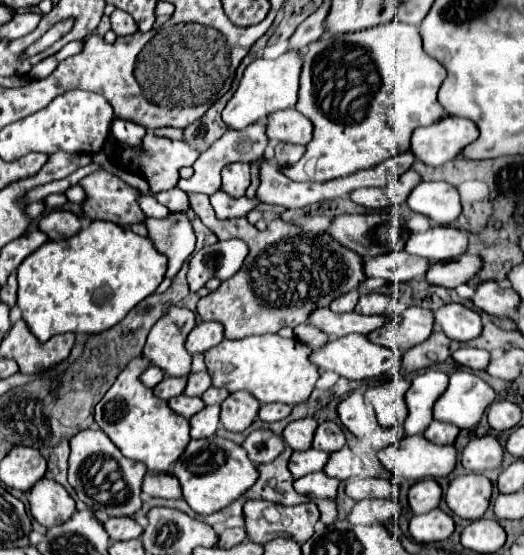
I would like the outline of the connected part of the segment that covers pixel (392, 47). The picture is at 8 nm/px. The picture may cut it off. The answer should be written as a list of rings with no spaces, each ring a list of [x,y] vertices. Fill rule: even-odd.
[[[392,20],[362,32],[322,36],[302,52],[300,92],[294,106],[314,124],[314,136],[306,144],[306,154],[282,172],[294,182],[326,182],[406,152],[416,128],[444,116],[436,98],[444,78],[446,68],[426,56],[418,26]],[[344,58],[346,68],[336,70],[338,78],[328,82],[318,78],[326,70],[314,68],[318,62],[328,64]]]

